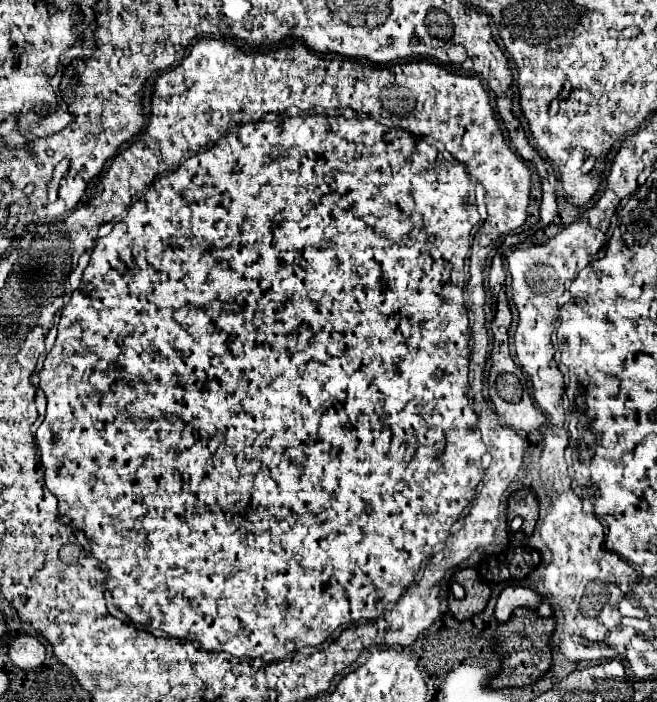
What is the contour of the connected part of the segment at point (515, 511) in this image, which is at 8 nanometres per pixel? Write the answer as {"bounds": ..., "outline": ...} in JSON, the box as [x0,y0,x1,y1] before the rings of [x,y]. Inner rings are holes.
{"bounds":[507,488,539,536],"outline":[[[523,488],[523,490],[513,492],[507,502],[509,502],[507,504],[507,518],[511,520],[515,516],[521,516],[523,518],[523,532],[531,536],[535,530],[537,518],[539,518],[539,504],[535,500],[535,494],[529,488]]]}

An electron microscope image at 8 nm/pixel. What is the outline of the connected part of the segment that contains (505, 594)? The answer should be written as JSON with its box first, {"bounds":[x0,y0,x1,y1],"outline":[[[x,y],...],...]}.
{"bounds":[495,586,547,622],"outline":[[[505,586],[495,604],[495,618],[499,622],[507,622],[515,608],[525,606],[525,608],[537,610],[541,604],[547,604],[547,602],[541,600],[541,596],[537,592],[523,586]]]}

